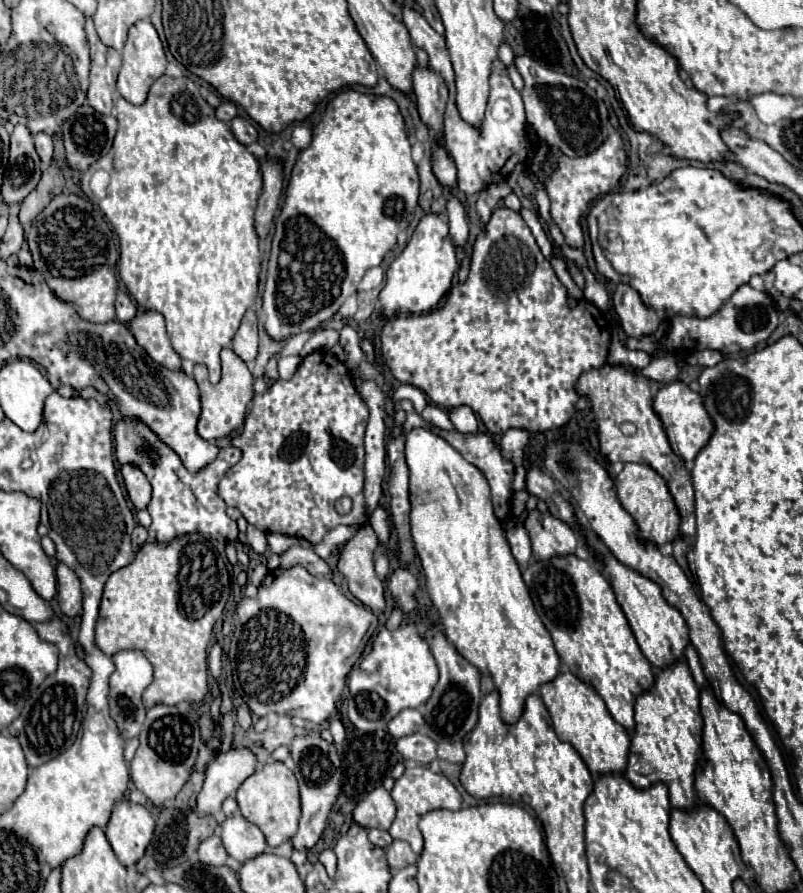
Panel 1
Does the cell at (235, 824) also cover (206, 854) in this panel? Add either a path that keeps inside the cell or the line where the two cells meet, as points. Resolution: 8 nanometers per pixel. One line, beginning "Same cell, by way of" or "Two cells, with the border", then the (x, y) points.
Two cells, with the border (218, 831), (221, 835), (221, 840), (223, 841), (224, 847), (227, 849), (228, 857), (230, 859)

